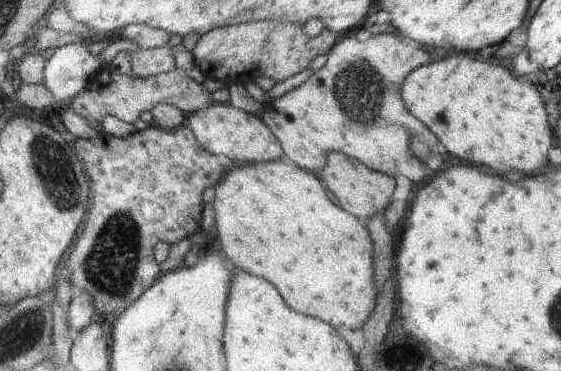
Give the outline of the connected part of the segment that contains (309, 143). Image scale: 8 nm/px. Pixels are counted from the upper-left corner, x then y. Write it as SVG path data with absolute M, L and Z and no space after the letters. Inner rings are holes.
M374 34L364 41L352 35L343 35L327 54L327 62L303 84L290 90L283 96L265 103L262 120L270 131L280 139L282 151L289 160L313 174L321 174L327 164L327 157L333 152L342 152L358 158L363 164L379 172L398 177L404 175L413 182L420 183L426 177L434 175L444 159L436 150L439 139L406 107L403 100L403 88L406 78L415 69L432 62L432 55L420 45L409 42L396 34ZM414 138L424 138L431 152L427 160L421 160L412 149Z

